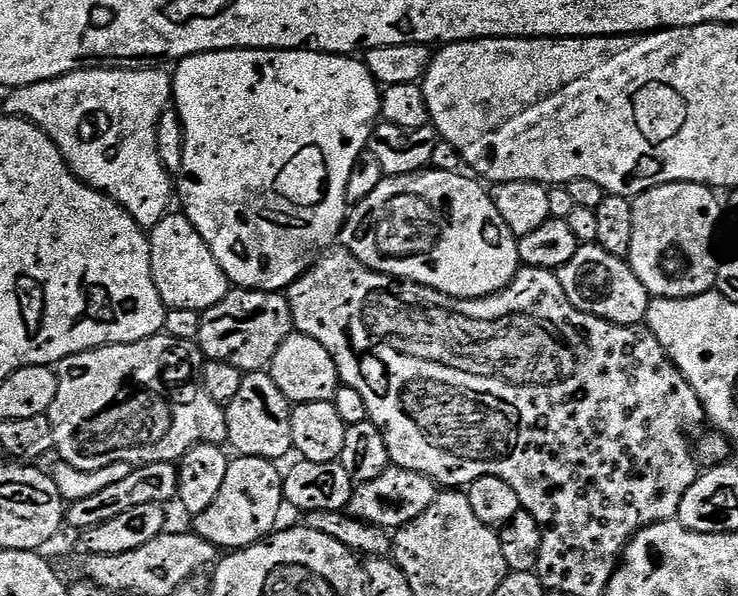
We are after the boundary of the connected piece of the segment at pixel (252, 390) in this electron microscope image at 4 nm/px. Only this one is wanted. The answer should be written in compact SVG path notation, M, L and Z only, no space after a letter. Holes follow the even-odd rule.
M267 371L247 373L234 402L226 406L228 444L233 453L280 462L292 447L293 405L278 390ZM233 448L233 449L232 449Z

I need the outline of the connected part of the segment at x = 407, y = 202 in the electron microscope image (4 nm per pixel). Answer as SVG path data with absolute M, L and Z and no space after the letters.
M425 170L415 172L413 176L389 176L381 181L357 208L355 205L349 211L340 230L339 243L354 254L354 258L370 265L375 272L398 280L412 280L460 300L494 296L511 284L522 267L518 238L510 226L502 222L502 214L498 214L498 206L494 206L489 189L479 179L468 174Z

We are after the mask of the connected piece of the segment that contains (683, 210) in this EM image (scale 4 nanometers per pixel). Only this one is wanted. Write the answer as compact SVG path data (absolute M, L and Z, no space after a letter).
M674 182L631 197L634 234L626 257L649 297L686 300L716 286L721 257L716 256L716 231L720 228L720 200L705 184Z

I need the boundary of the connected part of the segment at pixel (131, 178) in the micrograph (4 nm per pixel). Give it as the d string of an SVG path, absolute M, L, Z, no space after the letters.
M87 66L80 69L79 72L71 72L65 76L58 77L57 80L47 80L46 82L38 82L30 86L22 86L21 88L11 89L7 93L8 101L5 102L3 111L10 116L20 116L24 120L29 120L32 124L37 124L44 133L49 136L54 143L60 148L62 158L68 164L69 170L84 184L89 184L95 188L97 192L104 192L114 202L118 202L130 214L130 218L134 218L134 222L138 222L140 227L145 230L151 230L154 226L158 226L158 222L162 222L164 216L169 215L168 208L174 204L174 180L168 177L168 172L164 169L164 160L160 157L160 119L164 116L164 111L169 111L172 99L172 78L166 71L159 72L156 66L140 66L135 72L135 67L125 66L123 68L89 68Z

